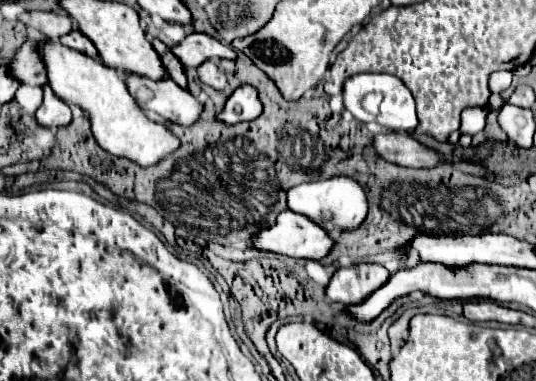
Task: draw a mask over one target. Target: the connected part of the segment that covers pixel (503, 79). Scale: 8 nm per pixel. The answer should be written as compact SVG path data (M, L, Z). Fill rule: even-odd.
M503 70L503 72L493 72L491 78L489 78L489 88L493 94L501 94L503 90L507 90L511 86L511 78L513 74Z

